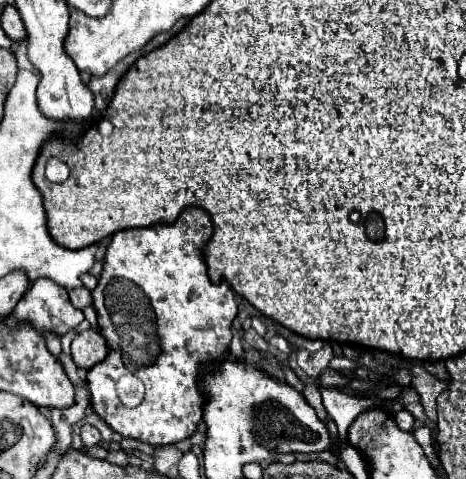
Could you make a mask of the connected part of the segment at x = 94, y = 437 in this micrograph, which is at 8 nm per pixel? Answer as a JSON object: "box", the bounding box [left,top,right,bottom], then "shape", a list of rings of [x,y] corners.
{"box":[80,424,100,446],"shape":[[[84,424],[82,426],[82,432],[80,432],[80,436],[82,436],[82,442],[86,444],[86,446],[96,446],[96,444],[100,444],[100,432],[94,428],[94,426],[90,426],[90,424]]]}

